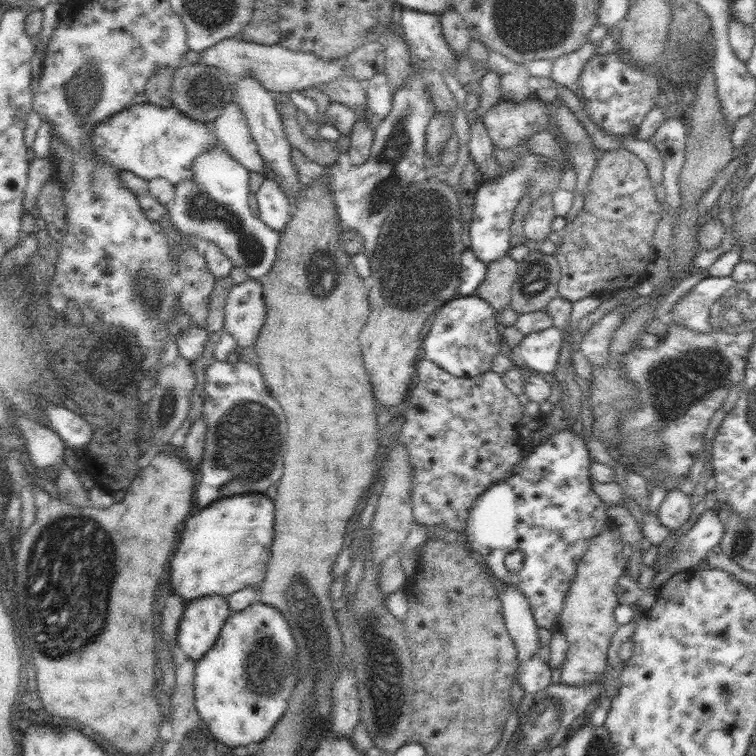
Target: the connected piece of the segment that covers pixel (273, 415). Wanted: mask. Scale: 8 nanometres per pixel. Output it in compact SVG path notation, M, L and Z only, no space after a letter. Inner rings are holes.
M239 358L214 361L205 370L203 415L207 424L205 451L197 470L196 500L200 508L234 494L266 492L268 486L282 478L282 462L286 452L286 416L280 404L264 386L264 377L259 367Z

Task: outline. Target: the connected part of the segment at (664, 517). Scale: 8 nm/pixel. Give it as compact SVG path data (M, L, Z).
M680 488L670 489L657 508L660 522L670 531L680 528L690 516L690 503L690 496Z

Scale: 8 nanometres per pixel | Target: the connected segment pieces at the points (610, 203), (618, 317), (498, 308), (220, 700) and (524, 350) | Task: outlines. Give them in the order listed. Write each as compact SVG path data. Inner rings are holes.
M622 147L606 151L598 159L583 197L584 206L573 220L567 221L562 232L562 244L557 246L555 254L561 268L558 296L573 303L591 295L602 297L614 290L634 288L648 279L646 268L659 257L652 241L665 204L655 192L646 163Z
M618 305L607 315L604 315L600 319L600 322L595 324L583 336L579 346L581 352L592 364L592 368L599 369L604 365L607 366L611 340L613 339L616 329L624 321L624 317L627 313L628 310L626 305Z
M507 255L487 264L485 279L478 288L478 295L495 310L495 321L500 332L504 330L504 324L499 314L511 304L511 288L517 274L518 263Z
M254 602L251 606L238 613L232 613L224 623L220 636L216 639L210 651L196 661L195 666L195 707L200 718L208 725L214 740L234 748L234 746L249 746L258 744L267 739L267 736L275 728L276 723L282 718L282 714L288 708L288 700L292 696L292 690L296 688L296 641L291 633L291 627L287 619L278 609L262 602ZM276 676L276 682L280 686L276 690L260 690L260 686L272 682L270 678Z
M555 326L546 330L525 334L511 351L513 366L527 366L538 372L553 373L564 344L564 333Z

